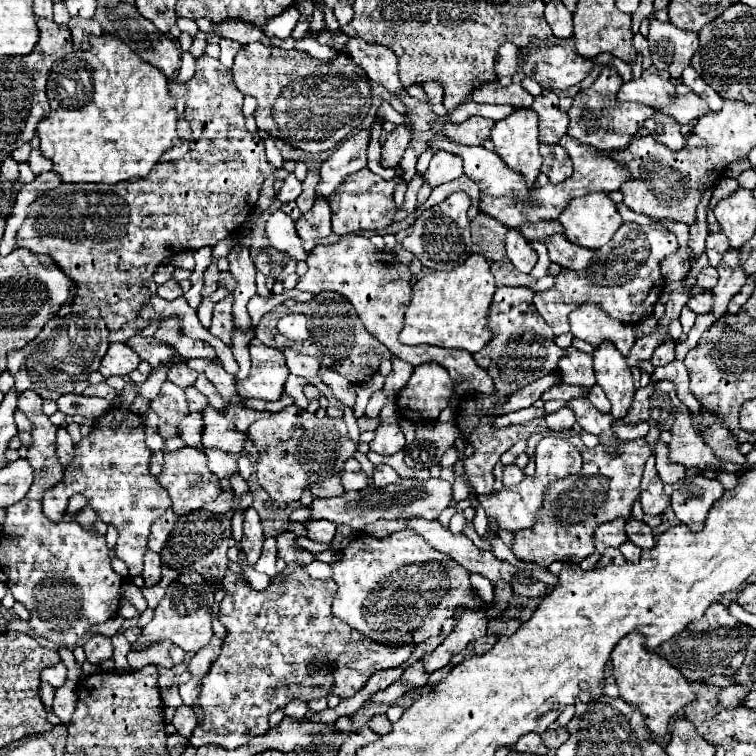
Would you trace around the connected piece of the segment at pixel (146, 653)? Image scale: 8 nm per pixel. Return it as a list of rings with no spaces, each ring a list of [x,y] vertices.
[[[159,640],[155,644],[149,644],[145,650],[141,650],[139,654],[129,654],[129,664],[133,670],[139,670],[147,664],[155,664],[155,666],[163,666],[163,668],[173,668],[173,662],[169,658],[169,642],[167,640]]]

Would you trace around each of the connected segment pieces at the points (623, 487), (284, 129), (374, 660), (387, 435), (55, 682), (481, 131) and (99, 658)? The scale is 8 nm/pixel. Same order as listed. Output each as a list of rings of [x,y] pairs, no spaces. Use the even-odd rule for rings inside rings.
[[[645,438],[633,442],[621,442],[615,446],[615,454],[607,452],[603,444],[595,448],[577,446],[583,456],[583,468],[579,474],[565,480],[557,480],[547,492],[547,504],[539,522],[531,530],[515,532],[513,554],[521,560],[549,566],[551,562],[573,562],[579,564],[585,556],[595,552],[595,528],[603,522],[623,516],[631,518],[633,502],[639,498],[639,480],[643,466],[651,456],[651,448]],[[619,452],[619,454],[617,454]]]
[[[251,42],[241,45],[233,64],[233,80],[237,86],[243,86],[243,94],[249,94],[257,100],[255,122],[269,136],[289,142],[291,146],[305,152],[325,152],[343,140],[353,128],[357,128],[371,108],[371,86],[361,70],[347,54],[339,54],[335,64],[323,64],[299,50],[283,50],[277,46],[265,46],[263,42]]]
[[[295,564],[291,574],[287,574],[285,578],[275,578],[263,592],[253,590],[243,574],[235,574],[231,570],[227,570],[221,588],[225,590],[225,596],[221,602],[219,620],[227,628],[227,638],[223,640],[219,658],[211,664],[209,672],[201,680],[197,706],[203,712],[203,722],[195,726],[189,738],[191,746],[195,748],[205,744],[219,744],[227,750],[243,746],[243,742],[247,742],[249,738],[263,734],[263,730],[269,730],[269,714],[275,710],[283,710],[285,704],[293,698],[309,702],[331,692],[341,698],[353,696],[367,684],[373,672],[401,666],[417,646],[385,646],[373,642],[359,630],[351,628],[347,622],[335,618],[331,612],[331,602],[337,588],[335,582],[313,580],[307,574],[307,566],[303,564]]]
[[[379,426],[375,430],[375,438],[369,442],[371,450],[381,456],[391,456],[405,448],[405,436],[399,426]]]
[[[57,664],[57,666],[51,666],[51,668],[45,668],[43,670],[43,680],[47,680],[51,686],[59,688],[63,686],[63,682],[67,682],[67,668],[65,664]]]
[[[471,116],[461,124],[435,122],[433,130],[447,134],[449,138],[453,138],[453,142],[459,142],[465,146],[479,146],[483,144],[485,138],[489,138],[491,126],[493,126],[493,120],[483,118],[483,116]]]
[[[93,634],[93,636],[89,636],[89,640],[85,642],[83,648],[85,648],[87,660],[91,664],[101,664],[103,660],[113,658],[113,644],[111,644],[111,638],[109,636]]]

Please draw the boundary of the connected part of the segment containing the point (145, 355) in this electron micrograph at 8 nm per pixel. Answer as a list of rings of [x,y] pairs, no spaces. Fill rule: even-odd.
[[[133,336],[133,338],[127,340],[127,344],[139,354],[141,360],[149,362],[151,368],[165,366],[171,360],[171,350],[165,344],[161,344],[157,338],[139,338],[139,336]]]

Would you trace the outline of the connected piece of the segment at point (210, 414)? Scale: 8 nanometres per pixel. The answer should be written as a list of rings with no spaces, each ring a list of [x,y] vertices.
[[[211,406],[201,410],[203,418],[203,448],[217,448],[221,452],[237,454],[243,450],[243,440],[247,438],[243,432],[237,432],[225,418]]]

